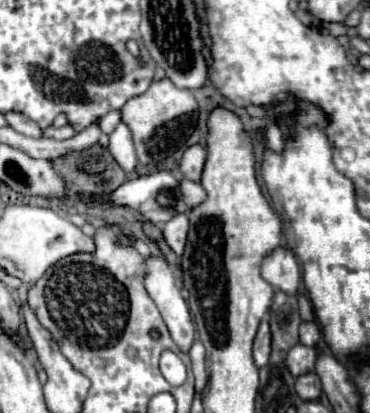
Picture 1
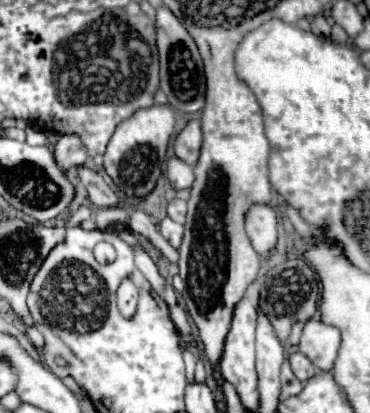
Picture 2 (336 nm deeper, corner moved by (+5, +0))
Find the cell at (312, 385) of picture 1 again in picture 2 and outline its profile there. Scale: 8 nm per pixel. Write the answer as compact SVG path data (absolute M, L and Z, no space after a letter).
M300 351L292 353L292 355L288 357L288 361L290 361L290 365L292 365L294 375L296 375L300 381L308 381L312 375L316 375L316 367L312 367L312 363L308 361L308 357L302 355Z

